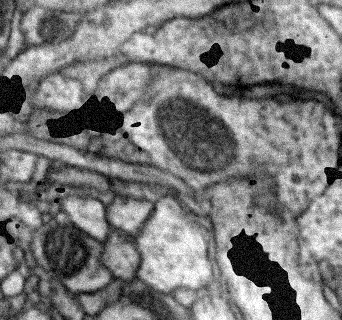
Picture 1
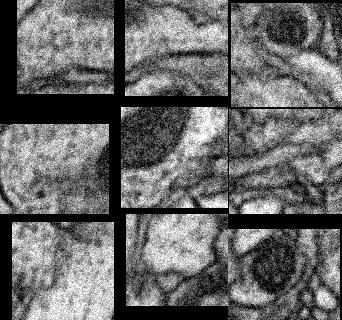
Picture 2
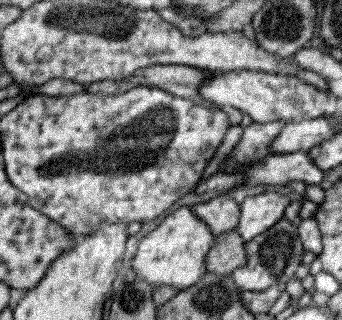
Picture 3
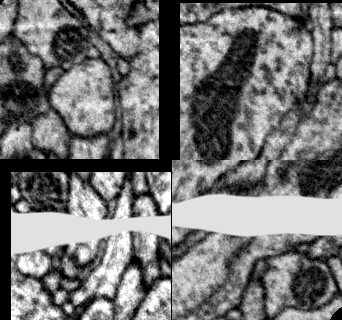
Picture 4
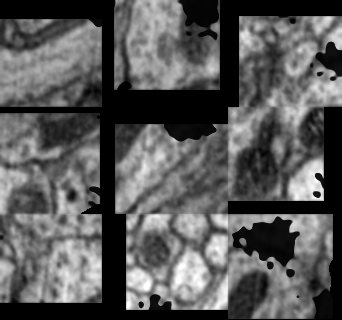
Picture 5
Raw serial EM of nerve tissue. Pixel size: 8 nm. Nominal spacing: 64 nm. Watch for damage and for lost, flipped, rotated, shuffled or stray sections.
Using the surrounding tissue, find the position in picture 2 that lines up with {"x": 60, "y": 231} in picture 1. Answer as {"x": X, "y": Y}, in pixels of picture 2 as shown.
{"x": 278, "y": 246}

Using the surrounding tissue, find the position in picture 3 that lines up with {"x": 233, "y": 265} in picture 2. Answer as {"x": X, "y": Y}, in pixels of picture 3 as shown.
{"x": 236, "y": 250}

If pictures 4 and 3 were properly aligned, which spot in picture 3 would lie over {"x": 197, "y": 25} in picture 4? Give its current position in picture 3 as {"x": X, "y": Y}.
{"x": 59, "y": 219}

